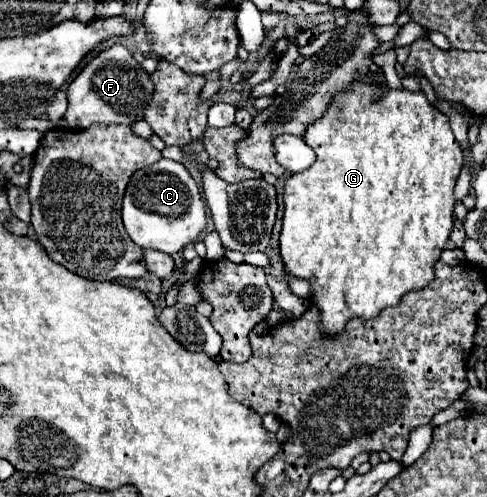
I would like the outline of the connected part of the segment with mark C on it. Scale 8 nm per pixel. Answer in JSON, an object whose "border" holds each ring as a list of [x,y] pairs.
{"border":[[[161,158],[157,164],[137,170],[123,196],[123,226],[129,238],[141,248],[153,248],[165,254],[177,254],[187,244],[197,242],[205,234],[205,204],[199,196],[197,182],[189,176],[181,162]]]}

